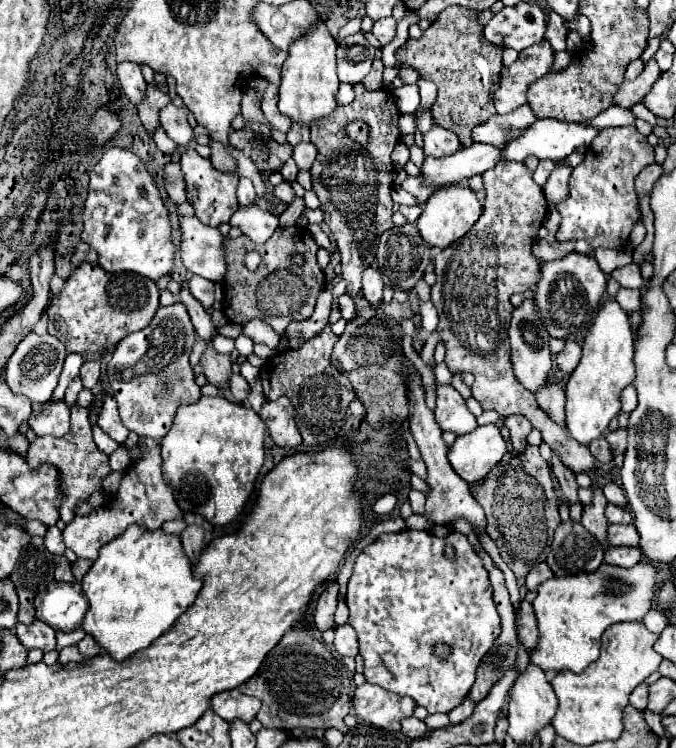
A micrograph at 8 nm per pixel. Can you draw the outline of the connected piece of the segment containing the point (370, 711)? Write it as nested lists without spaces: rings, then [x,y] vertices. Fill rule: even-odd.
[[[365,682],[355,690],[353,710],[367,724],[385,728],[389,732],[399,732],[401,720],[413,714],[415,702],[411,698],[387,692],[381,686]]]

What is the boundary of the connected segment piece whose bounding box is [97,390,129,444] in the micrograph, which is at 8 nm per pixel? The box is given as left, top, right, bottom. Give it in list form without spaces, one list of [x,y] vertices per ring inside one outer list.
[[[109,390],[107,396],[105,396],[105,402],[103,402],[103,408],[101,408],[97,426],[99,426],[107,436],[111,436],[117,444],[123,444],[125,438],[127,438],[127,434],[129,434],[129,430],[121,424],[121,418],[119,418],[119,412],[117,412],[117,402],[113,400],[111,390]]]

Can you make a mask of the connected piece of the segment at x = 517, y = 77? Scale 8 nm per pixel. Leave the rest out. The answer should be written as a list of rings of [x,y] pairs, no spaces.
[[[545,40],[541,44],[525,48],[519,54],[517,62],[507,68],[495,92],[497,114],[507,114],[527,104],[529,84],[543,78],[551,70],[551,64],[553,64],[553,50]]]

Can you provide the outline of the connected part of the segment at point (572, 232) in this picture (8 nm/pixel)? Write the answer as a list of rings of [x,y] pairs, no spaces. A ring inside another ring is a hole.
[[[635,125],[602,130],[585,152],[585,160],[573,168],[569,178],[569,200],[557,204],[561,224],[557,240],[583,238],[591,248],[621,248],[639,220],[639,202],[635,192],[637,174],[653,164],[653,146]]]

